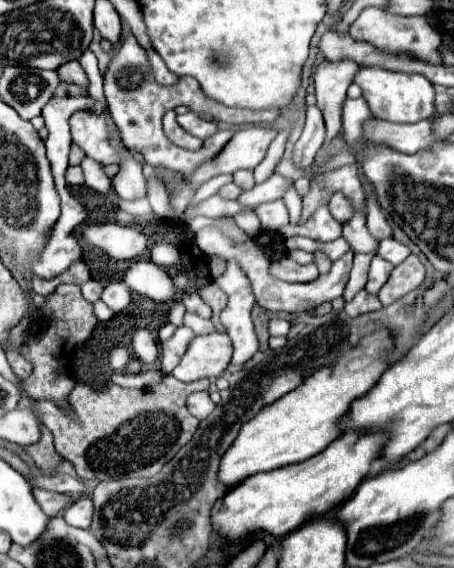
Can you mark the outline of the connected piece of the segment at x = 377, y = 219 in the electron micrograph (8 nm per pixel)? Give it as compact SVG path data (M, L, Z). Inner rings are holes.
M371 196L367 198L367 228L369 228L371 236L373 236L377 242L381 242L381 240L385 240L385 238L393 238L391 226L387 224L381 208L377 206L375 198L371 198Z

